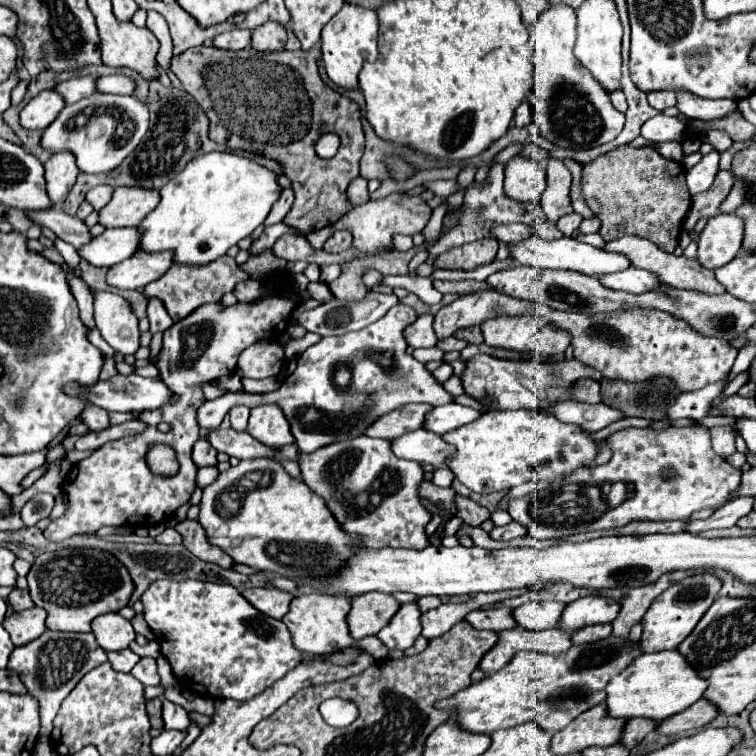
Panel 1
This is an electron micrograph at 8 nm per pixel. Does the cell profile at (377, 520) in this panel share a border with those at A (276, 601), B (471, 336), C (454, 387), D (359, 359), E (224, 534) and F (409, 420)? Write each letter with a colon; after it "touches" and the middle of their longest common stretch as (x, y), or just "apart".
A: apart
B: apart
C: apart
D: touches (332, 444)
E: touches (332, 513)
F: touches (377, 437)

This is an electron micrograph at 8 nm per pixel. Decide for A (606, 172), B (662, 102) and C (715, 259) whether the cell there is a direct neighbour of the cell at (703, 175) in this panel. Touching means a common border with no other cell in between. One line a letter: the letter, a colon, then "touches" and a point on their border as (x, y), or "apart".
A: touches (686, 184)
B: apart
C: apart

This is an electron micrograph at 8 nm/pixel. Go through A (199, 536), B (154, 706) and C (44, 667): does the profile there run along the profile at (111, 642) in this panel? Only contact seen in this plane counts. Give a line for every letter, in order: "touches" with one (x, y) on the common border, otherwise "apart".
A: apart
B: apart
C: touches (97, 641)

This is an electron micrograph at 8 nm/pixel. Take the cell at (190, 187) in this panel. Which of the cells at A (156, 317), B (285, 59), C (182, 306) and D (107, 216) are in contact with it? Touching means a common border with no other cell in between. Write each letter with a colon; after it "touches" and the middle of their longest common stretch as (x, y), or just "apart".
A: apart
B: touches (240, 151)
C: touches (200, 264)
D: touches (153, 208)

